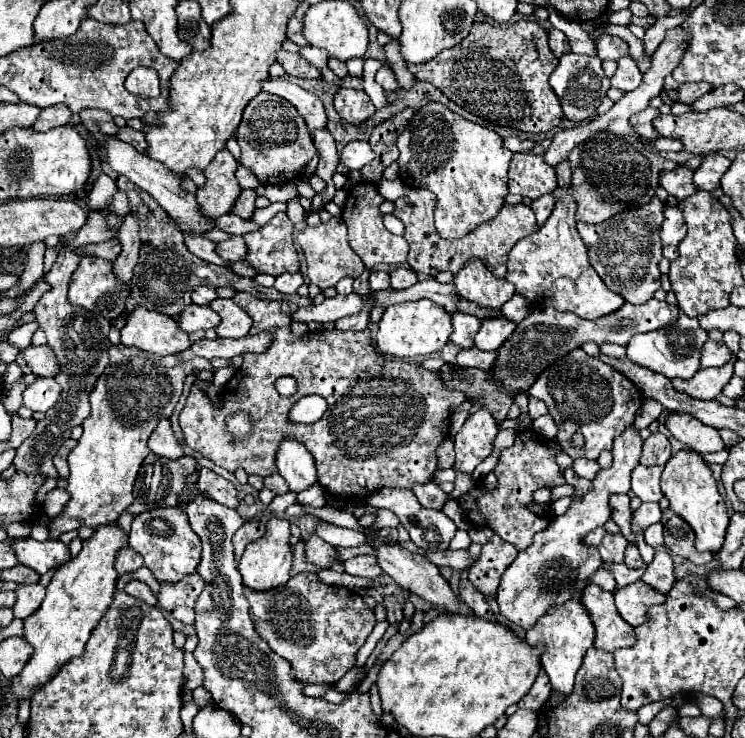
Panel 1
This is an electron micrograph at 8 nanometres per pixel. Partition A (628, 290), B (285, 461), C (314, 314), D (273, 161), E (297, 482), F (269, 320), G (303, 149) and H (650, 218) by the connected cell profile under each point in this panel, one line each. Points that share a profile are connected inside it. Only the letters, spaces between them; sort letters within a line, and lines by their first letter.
A H
B E
C
D G
F

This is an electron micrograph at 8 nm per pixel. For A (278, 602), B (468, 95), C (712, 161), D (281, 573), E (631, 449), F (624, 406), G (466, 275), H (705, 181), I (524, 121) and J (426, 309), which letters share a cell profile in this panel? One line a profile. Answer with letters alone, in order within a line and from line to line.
A
B I
C H
D
E
F
G
J

